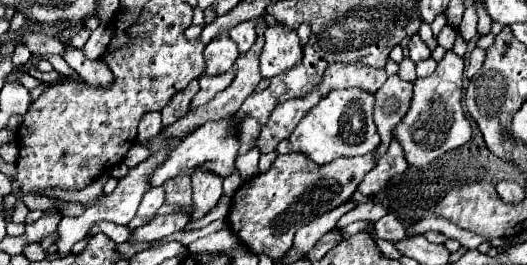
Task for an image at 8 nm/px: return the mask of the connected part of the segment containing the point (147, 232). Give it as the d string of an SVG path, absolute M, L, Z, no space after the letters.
M154 218L146 226L140 226L132 232L132 244L162 240L174 232L184 230L188 222L190 222L190 218Z

